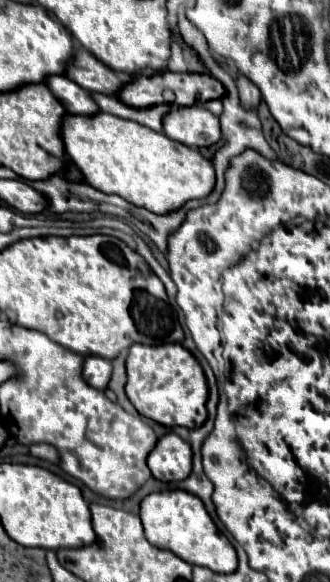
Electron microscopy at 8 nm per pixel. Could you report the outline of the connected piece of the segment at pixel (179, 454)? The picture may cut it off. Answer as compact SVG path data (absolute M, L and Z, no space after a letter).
M166 434L148 456L148 468L162 482L180 482L192 470L192 450L178 434Z

